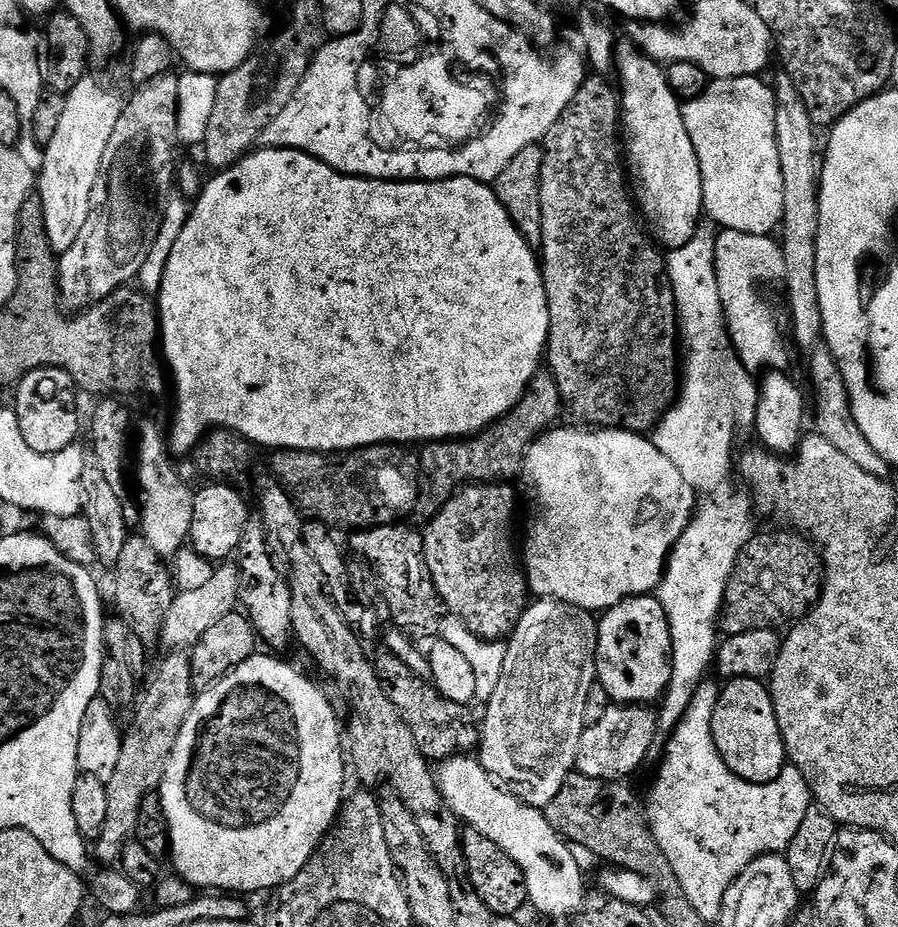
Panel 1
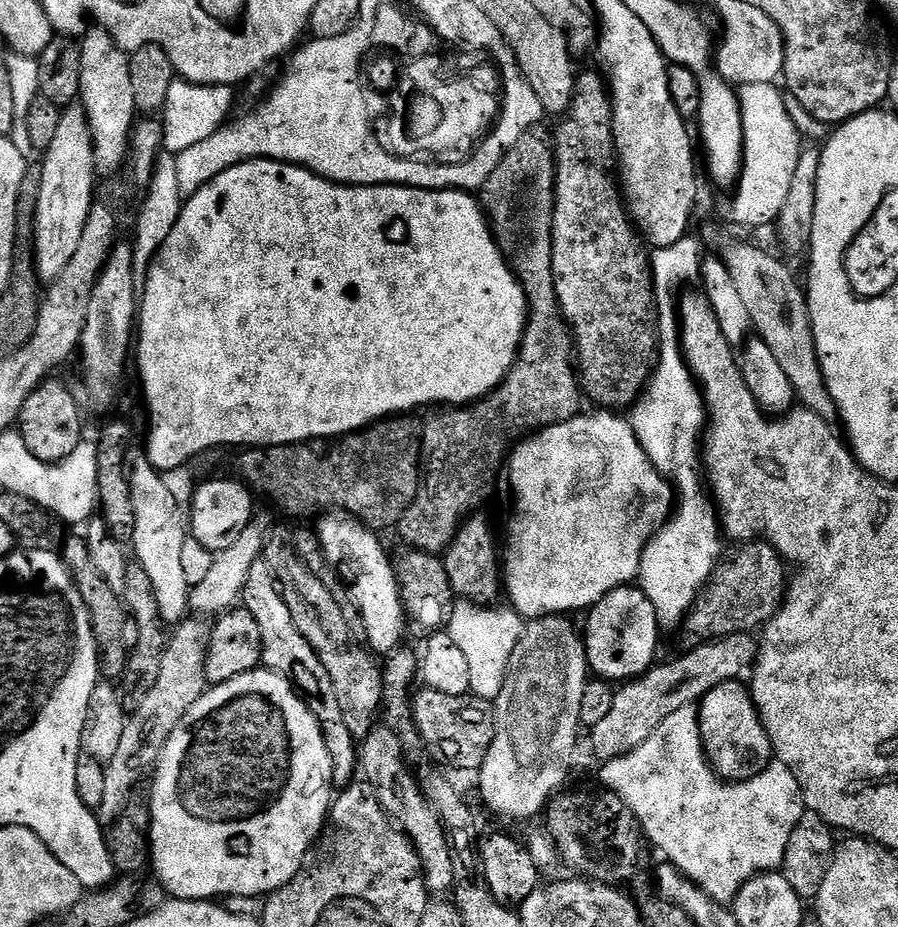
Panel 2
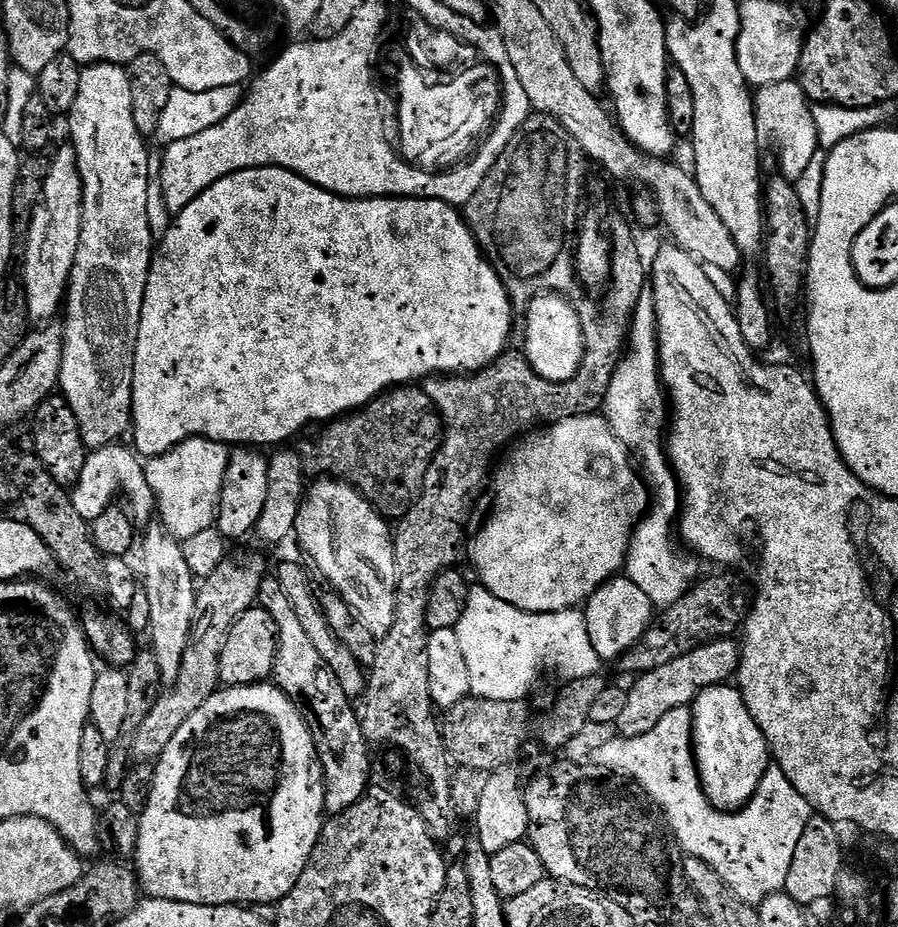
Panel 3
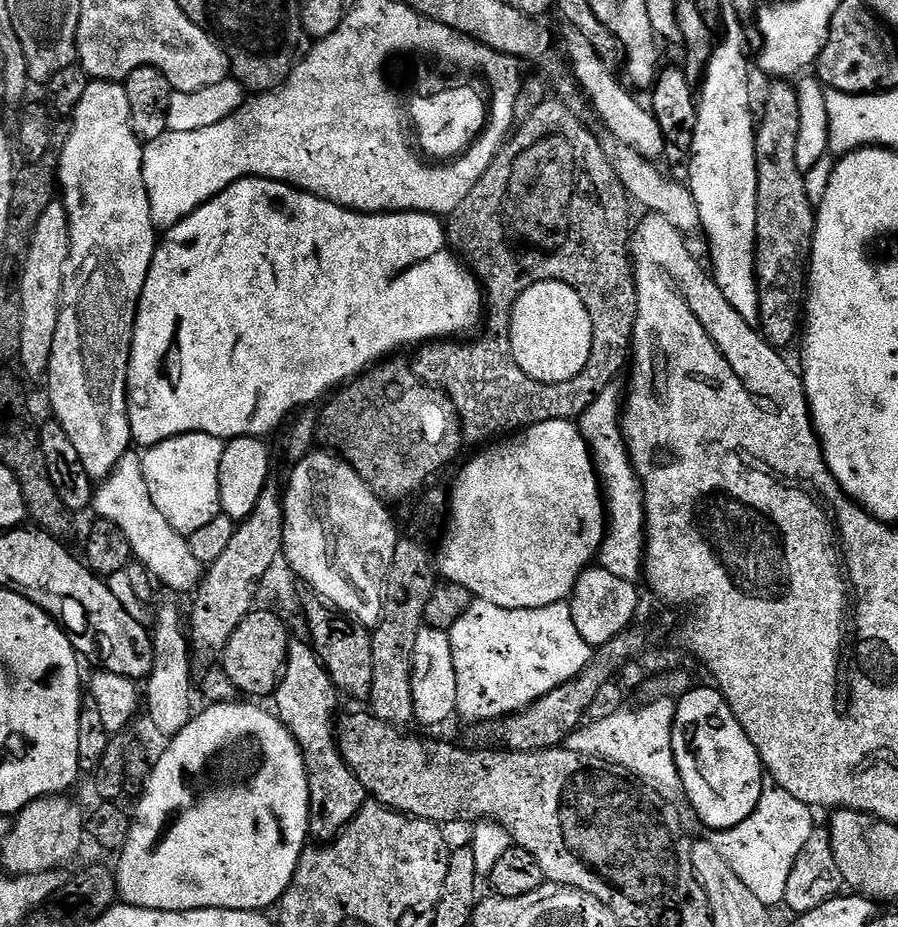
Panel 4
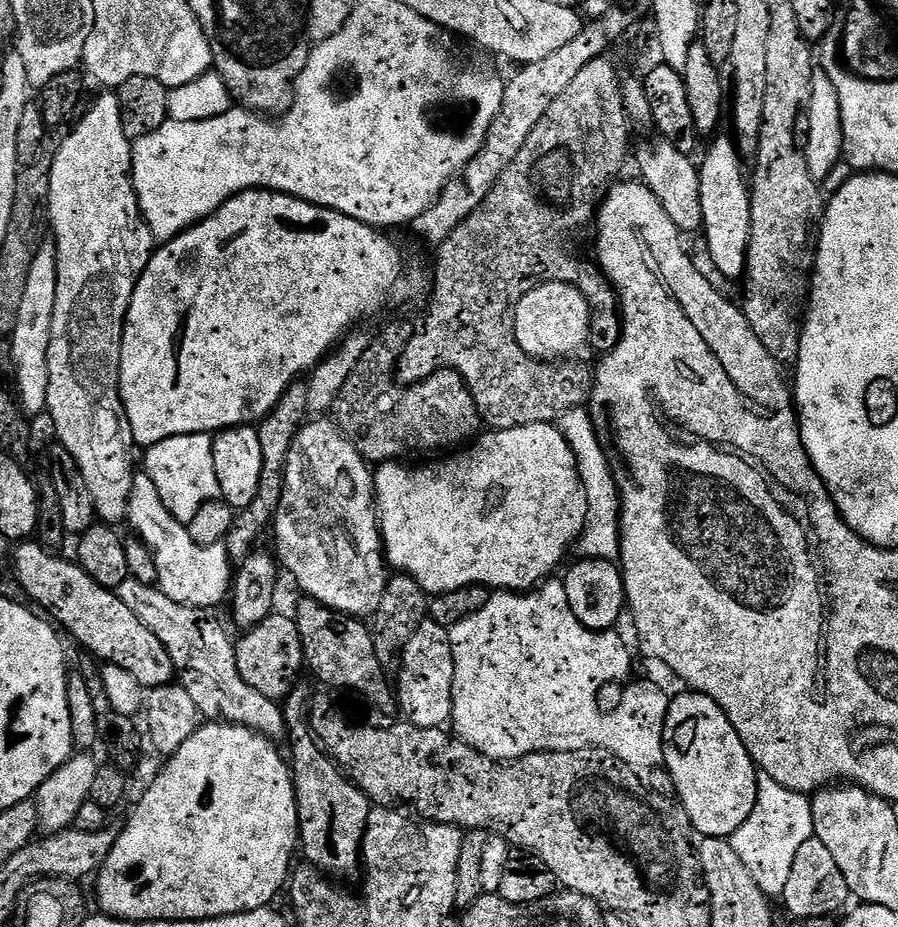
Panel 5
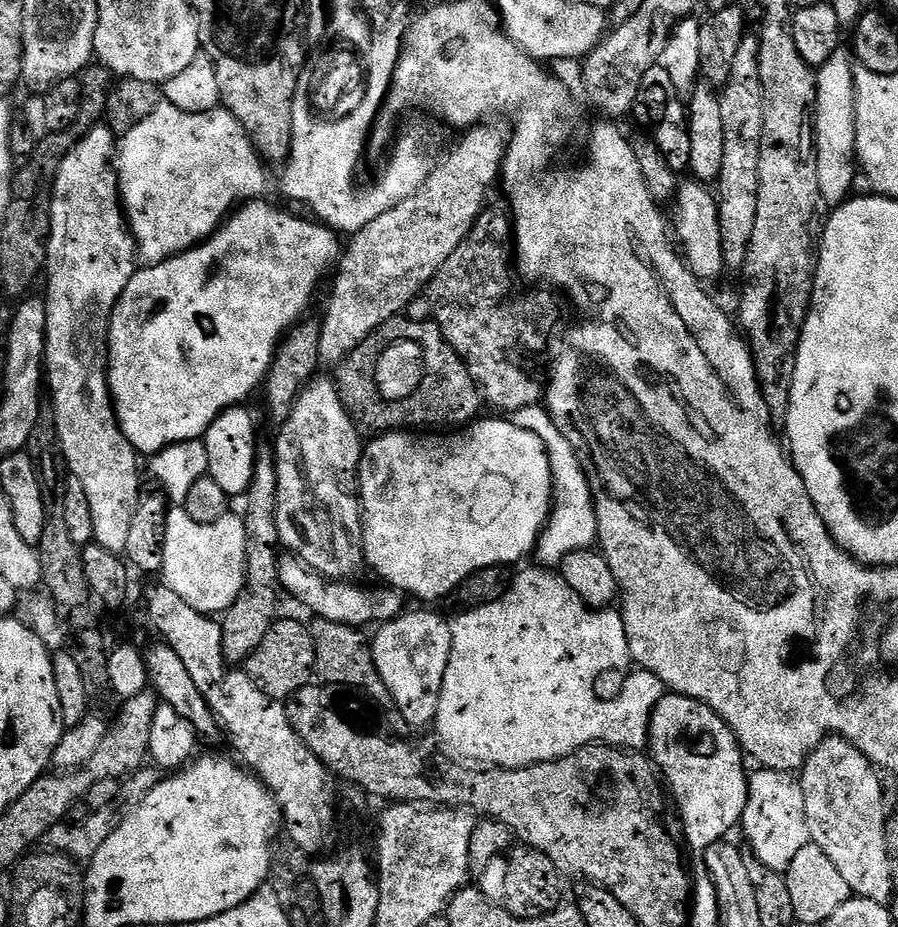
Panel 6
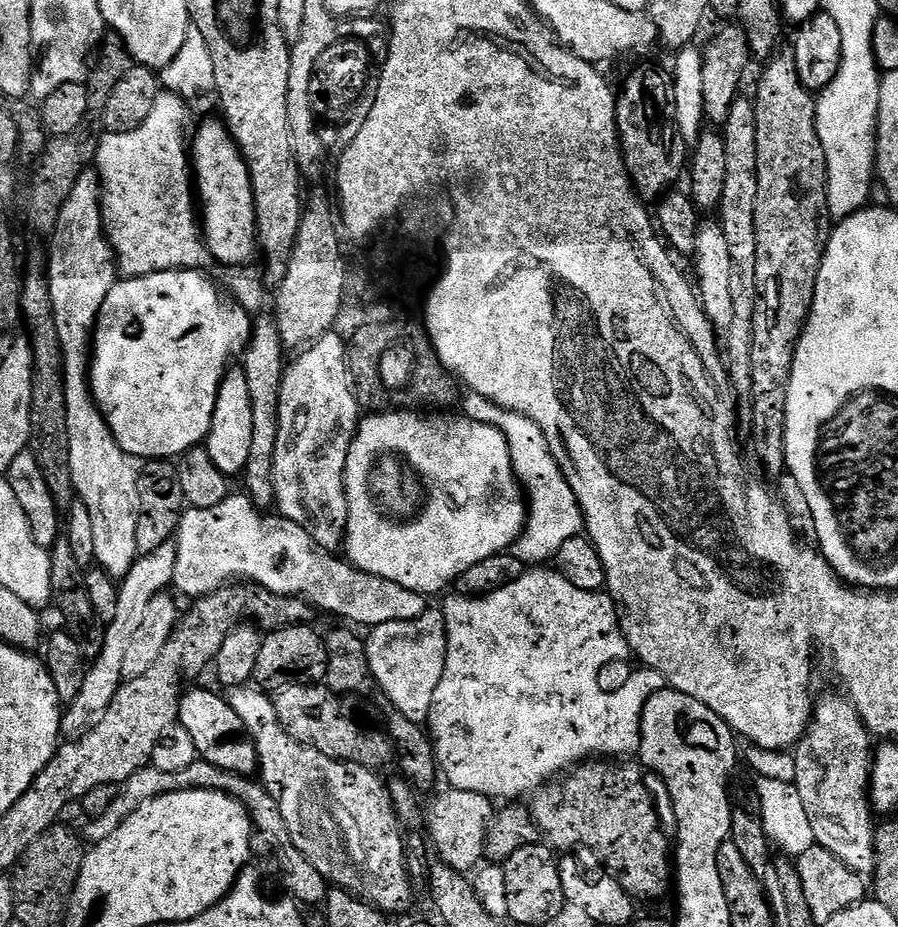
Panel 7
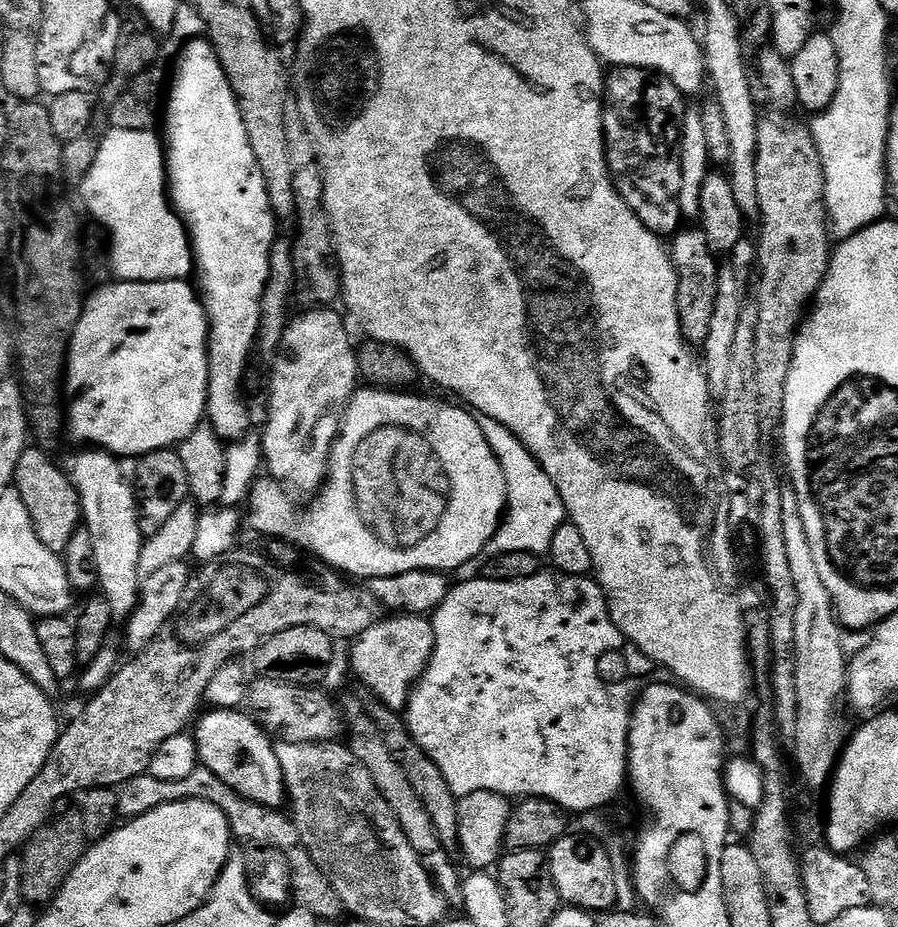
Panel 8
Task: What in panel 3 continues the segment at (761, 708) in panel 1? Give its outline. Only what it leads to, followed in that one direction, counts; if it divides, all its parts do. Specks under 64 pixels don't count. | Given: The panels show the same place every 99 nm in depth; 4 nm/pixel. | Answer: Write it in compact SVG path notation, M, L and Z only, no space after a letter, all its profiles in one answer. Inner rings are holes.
M715 684L702 690L690 705L692 709L692 754L700 788L719 812L735 812L744 807L770 766L768 743L758 730L739 687Z

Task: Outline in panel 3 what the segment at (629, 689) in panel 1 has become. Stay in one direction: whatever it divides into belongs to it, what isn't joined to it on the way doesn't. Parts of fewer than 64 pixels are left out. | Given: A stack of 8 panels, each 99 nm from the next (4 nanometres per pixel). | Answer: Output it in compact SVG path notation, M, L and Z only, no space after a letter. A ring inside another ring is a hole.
M620 574L600 585L588 597L582 608L586 630L601 661L619 661L624 653L629 652L639 642L642 634L654 619L654 609L650 598L630 582L627 575Z

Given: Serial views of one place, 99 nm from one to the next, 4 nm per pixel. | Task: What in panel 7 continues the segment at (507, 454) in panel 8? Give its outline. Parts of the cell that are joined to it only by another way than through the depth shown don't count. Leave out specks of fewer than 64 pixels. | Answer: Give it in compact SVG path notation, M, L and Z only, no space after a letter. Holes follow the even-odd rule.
M485 403L483 407L484 412L476 412L474 418L486 426L494 426L494 430L506 438L516 479L520 481L526 497L526 523L515 542L514 555L525 566L543 565L555 558L558 550L562 550L562 542L581 535L584 515L580 512L578 500L574 498L574 490L570 490L570 482L566 482L564 472L546 442L546 434L542 434L542 430L538 430L528 416L497 404Z

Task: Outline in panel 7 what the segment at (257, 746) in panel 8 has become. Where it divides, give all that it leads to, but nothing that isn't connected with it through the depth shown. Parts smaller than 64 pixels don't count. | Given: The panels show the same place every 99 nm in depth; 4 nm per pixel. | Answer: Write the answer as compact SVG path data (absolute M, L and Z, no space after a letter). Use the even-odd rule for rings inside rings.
M189 687L180 697L179 727L184 728L194 740L199 759L214 762L214 766L227 772L251 777L258 768L254 742L244 729L242 718L238 718L227 699L219 691L216 692L211 692L208 688Z

